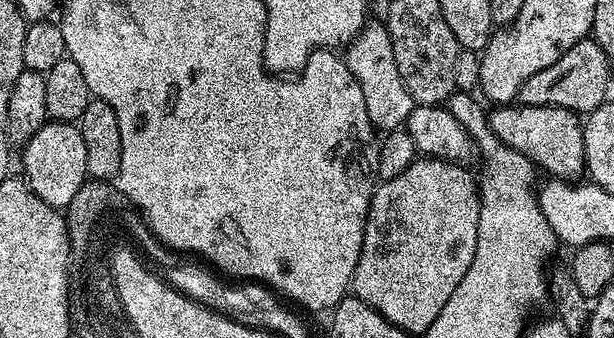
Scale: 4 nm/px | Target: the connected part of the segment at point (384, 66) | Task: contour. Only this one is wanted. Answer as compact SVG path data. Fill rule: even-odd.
M365 23L362 31L347 45L346 63L358 86L362 86L362 99L366 101L366 114L370 114L373 128L387 134L405 127L413 102L410 90L406 90L402 82L402 74L398 74L398 62L394 62L394 46L390 46L387 27L383 23L372 23Z

